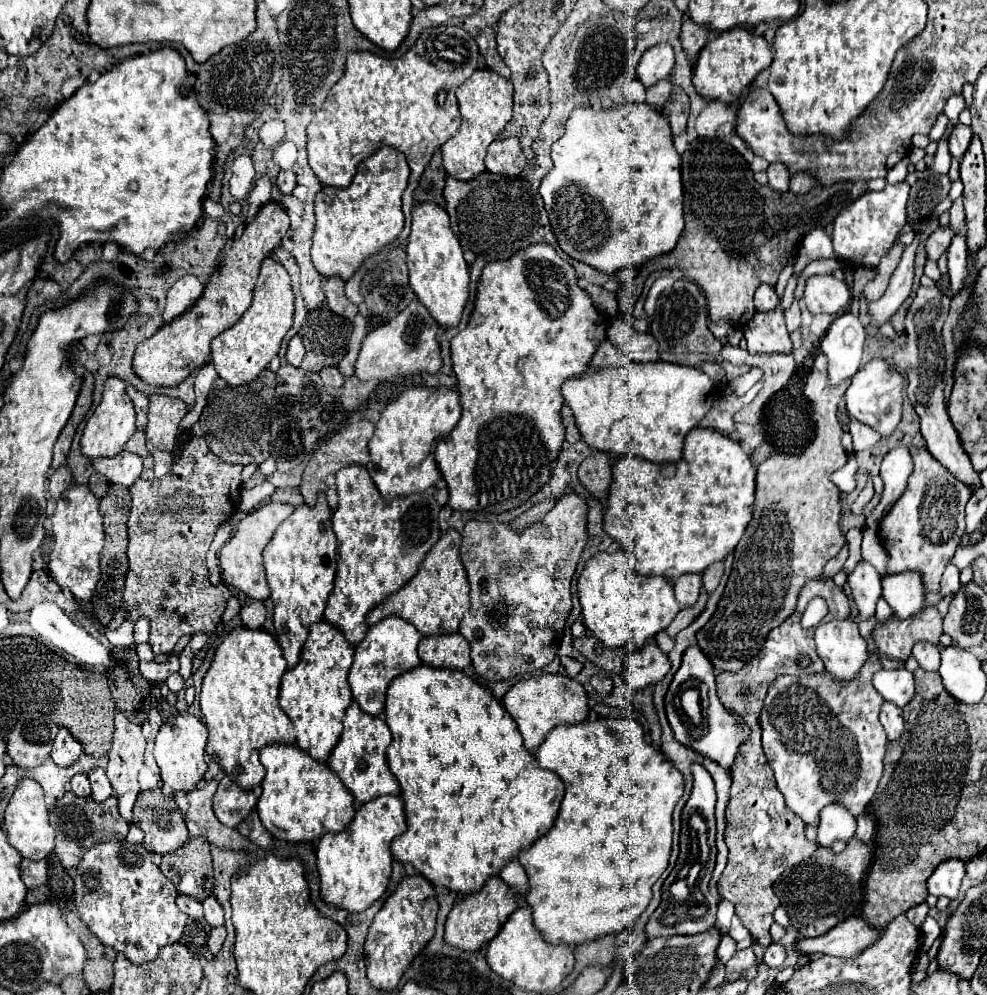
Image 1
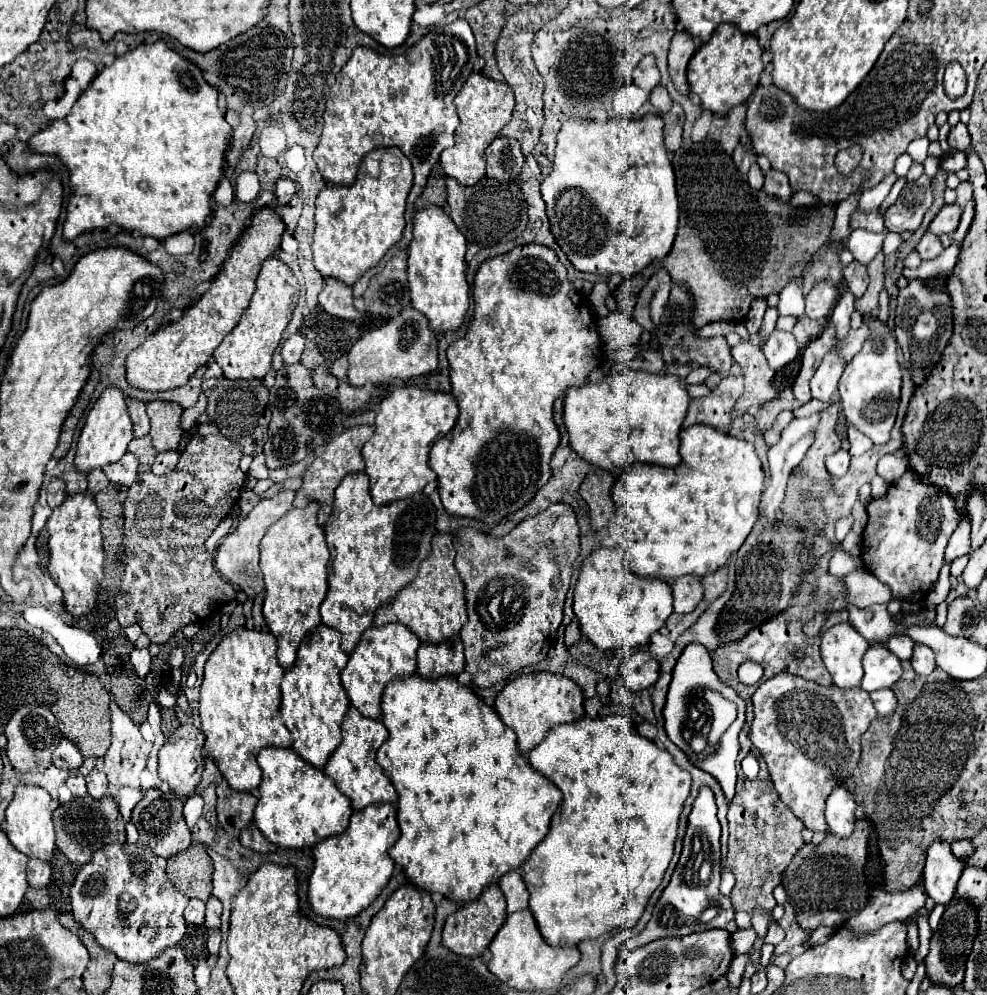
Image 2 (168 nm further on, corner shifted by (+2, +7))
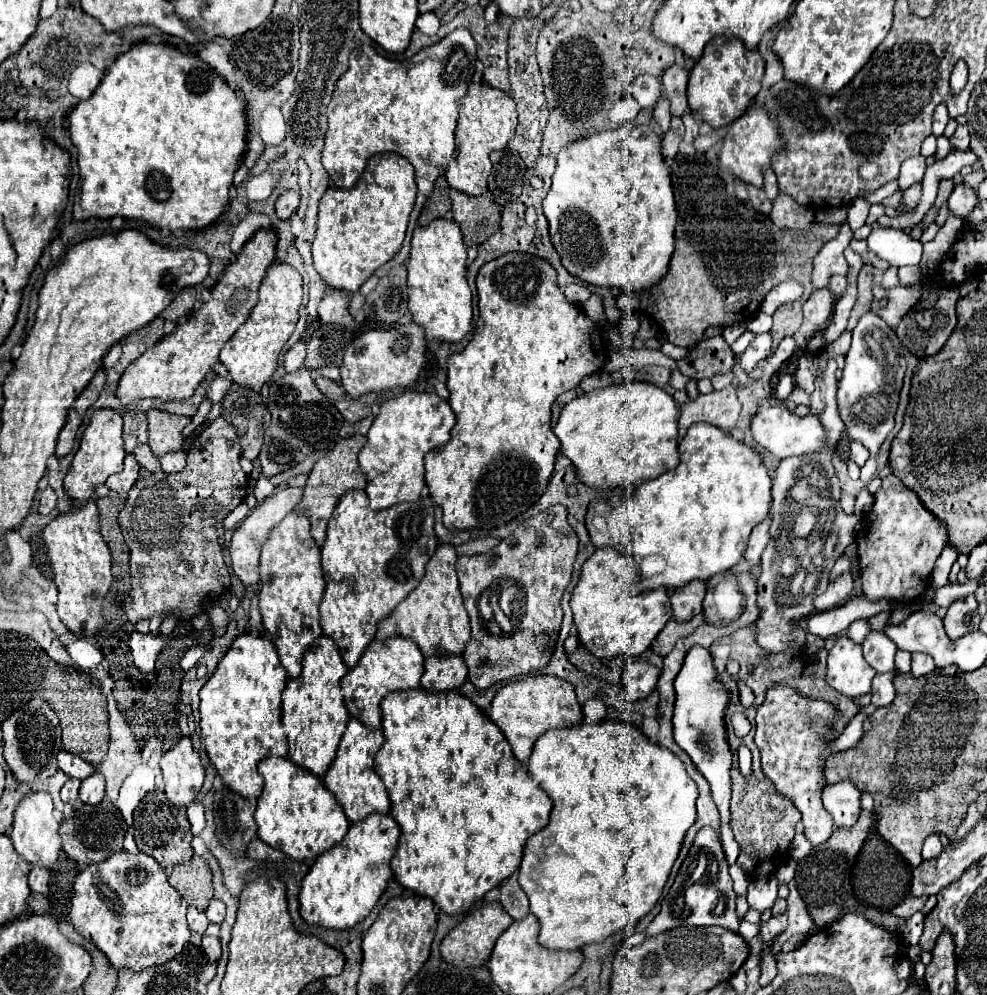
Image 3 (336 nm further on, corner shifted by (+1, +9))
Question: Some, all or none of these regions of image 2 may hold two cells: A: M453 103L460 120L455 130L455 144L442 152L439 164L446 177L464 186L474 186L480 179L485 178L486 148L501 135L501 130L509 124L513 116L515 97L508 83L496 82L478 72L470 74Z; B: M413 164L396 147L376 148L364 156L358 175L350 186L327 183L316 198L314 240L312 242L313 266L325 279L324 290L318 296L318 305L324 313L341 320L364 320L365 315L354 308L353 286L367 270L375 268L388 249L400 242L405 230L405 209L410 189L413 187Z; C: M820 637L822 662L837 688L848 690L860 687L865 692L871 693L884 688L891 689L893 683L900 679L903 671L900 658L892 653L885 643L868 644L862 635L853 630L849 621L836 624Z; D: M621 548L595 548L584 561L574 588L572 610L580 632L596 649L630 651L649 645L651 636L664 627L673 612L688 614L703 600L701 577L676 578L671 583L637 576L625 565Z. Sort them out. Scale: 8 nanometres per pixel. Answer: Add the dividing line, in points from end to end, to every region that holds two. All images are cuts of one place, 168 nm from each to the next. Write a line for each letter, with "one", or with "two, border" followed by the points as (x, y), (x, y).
A: one
B: two, border (324, 278), (335, 277), (352, 287)
C: two, border (870, 644), (862, 656), (863, 676), (859, 684), (860, 686)
D: two, border (670, 584), (672, 598), (673, 611)

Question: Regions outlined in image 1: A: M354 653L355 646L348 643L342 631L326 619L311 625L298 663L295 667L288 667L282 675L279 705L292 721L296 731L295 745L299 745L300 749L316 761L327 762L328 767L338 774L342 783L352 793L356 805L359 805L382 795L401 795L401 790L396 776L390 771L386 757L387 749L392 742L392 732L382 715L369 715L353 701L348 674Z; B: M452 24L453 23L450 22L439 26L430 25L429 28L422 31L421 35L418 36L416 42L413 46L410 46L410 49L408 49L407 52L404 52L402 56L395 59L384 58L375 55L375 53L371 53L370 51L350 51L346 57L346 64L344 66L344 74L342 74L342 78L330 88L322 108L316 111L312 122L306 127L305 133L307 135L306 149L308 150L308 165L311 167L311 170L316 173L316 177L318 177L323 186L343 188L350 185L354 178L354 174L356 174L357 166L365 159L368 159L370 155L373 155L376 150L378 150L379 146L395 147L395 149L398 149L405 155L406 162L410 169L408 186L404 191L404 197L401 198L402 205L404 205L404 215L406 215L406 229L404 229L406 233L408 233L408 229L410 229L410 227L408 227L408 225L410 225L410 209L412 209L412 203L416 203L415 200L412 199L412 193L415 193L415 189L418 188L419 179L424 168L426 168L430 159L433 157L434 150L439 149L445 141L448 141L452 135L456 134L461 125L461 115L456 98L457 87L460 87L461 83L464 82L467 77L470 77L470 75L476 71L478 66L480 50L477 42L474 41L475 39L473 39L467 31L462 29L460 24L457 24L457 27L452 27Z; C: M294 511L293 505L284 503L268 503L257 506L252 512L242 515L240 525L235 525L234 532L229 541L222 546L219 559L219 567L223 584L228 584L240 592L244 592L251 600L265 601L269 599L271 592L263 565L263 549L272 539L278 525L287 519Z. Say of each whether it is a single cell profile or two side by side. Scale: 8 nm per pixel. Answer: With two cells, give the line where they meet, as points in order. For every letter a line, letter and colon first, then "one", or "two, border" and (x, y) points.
A: two, border (353, 701), (345, 709), (342, 717), (342, 730), (327, 756), (327, 761)
B: one
C: one

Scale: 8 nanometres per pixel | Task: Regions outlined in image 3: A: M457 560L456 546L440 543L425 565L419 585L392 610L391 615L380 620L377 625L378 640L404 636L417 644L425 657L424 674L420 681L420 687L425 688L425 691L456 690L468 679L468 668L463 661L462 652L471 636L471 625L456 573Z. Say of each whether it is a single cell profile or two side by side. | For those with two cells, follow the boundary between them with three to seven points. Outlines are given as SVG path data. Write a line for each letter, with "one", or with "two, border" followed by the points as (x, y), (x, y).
A: two, border (461, 655), (448, 653), (446, 655), (425, 657)

